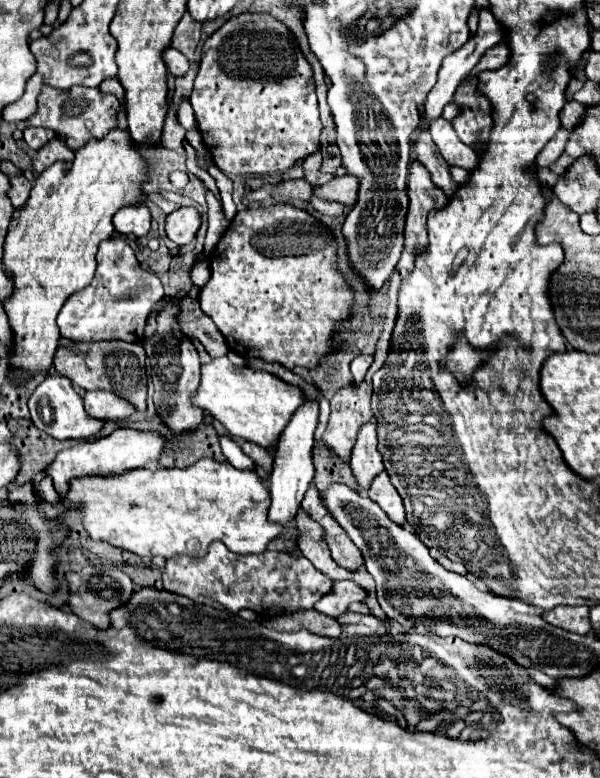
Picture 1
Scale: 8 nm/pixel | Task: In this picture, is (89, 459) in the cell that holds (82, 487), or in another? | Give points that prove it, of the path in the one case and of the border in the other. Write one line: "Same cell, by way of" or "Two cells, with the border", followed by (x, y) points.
Two cells, with the border (44, 475), (52, 479), (57, 494), (63, 499), (69, 493), (70, 483), (74, 479), (89, 476), (118, 476), (135, 468), (153, 467)

